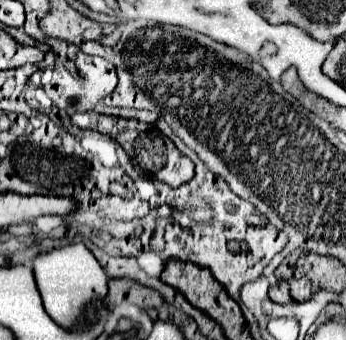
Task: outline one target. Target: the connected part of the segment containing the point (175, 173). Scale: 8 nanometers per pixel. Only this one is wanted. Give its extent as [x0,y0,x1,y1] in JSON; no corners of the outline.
[71,111,193,189]

